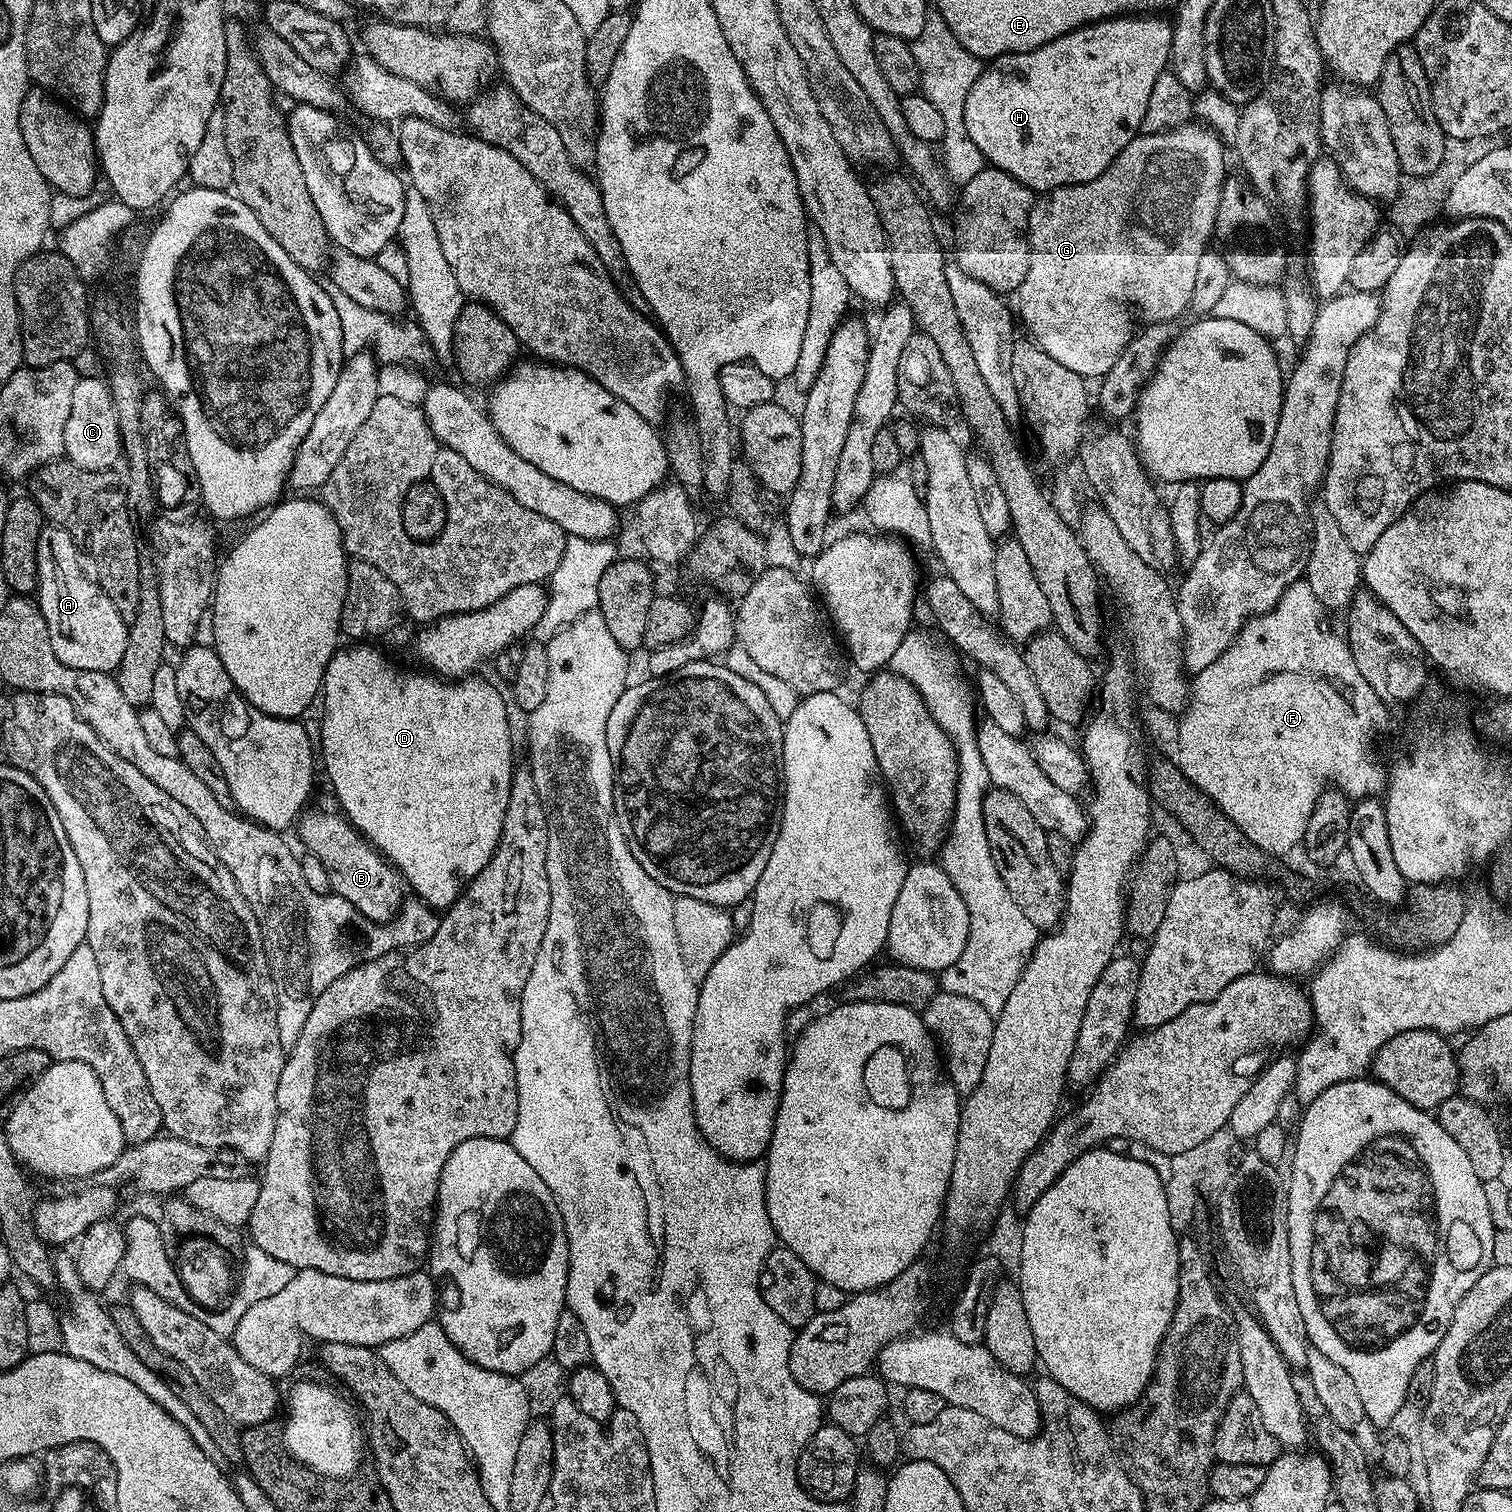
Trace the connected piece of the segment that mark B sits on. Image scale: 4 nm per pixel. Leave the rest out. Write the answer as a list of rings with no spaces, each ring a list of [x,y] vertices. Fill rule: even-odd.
[[[305,811],[294,832],[300,835],[309,857],[319,862],[326,873],[326,884],[335,895],[346,898],[367,920],[391,924],[400,914],[406,888],[395,868],[361,836],[343,815],[332,812]]]

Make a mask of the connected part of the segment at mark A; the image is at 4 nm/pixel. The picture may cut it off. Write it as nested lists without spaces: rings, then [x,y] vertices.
[[[45,523],[38,534],[38,568],[36,570],[35,599],[46,618],[50,646],[58,654],[58,662],[74,666],[74,670],[115,673],[126,650],[128,624],[120,611],[106,598],[99,583],[84,573],[80,565],[81,549],[66,530],[56,524]]]

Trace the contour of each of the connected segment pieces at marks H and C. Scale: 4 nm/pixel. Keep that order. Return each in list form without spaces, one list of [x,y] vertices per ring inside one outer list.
[[[1140,14],[1135,18],[1099,20],[1097,24],[1088,24],[1085,28],[1079,28],[1070,34],[1062,34],[1062,38],[1054,38],[1040,48],[1029,52],[1011,52],[1005,56],[997,56],[991,61],[971,86],[965,100],[965,128],[970,141],[978,146],[985,161],[991,167],[1010,174],[1036,194],[1043,194],[1051,188],[1061,188],[1067,184],[1081,184],[1098,178],[1098,174],[1105,172],[1114,162],[1116,155],[1140,132],[1142,122],[1146,118],[1146,106],[1150,102],[1150,90],[1154,88],[1154,82],[1169,67],[1172,26],[1167,19],[1159,20],[1156,16],[1159,15]]]
[[[81,375],[74,386],[74,395],[70,401],[70,418],[66,418],[64,427],[64,456],[74,466],[91,472],[106,472],[115,469],[122,460],[122,443],[120,440],[120,427],[118,414],[114,410],[112,391],[108,389],[107,379],[96,376]]]

